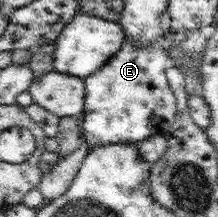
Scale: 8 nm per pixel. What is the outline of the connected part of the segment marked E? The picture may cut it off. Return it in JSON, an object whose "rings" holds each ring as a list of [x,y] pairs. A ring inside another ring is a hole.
{"rings":[[[125,37],[121,50],[96,73],[84,78],[85,108],[81,127],[89,149],[107,143],[136,143],[170,129],[177,112],[177,99],[165,71],[172,63],[163,43],[135,45]]]}

